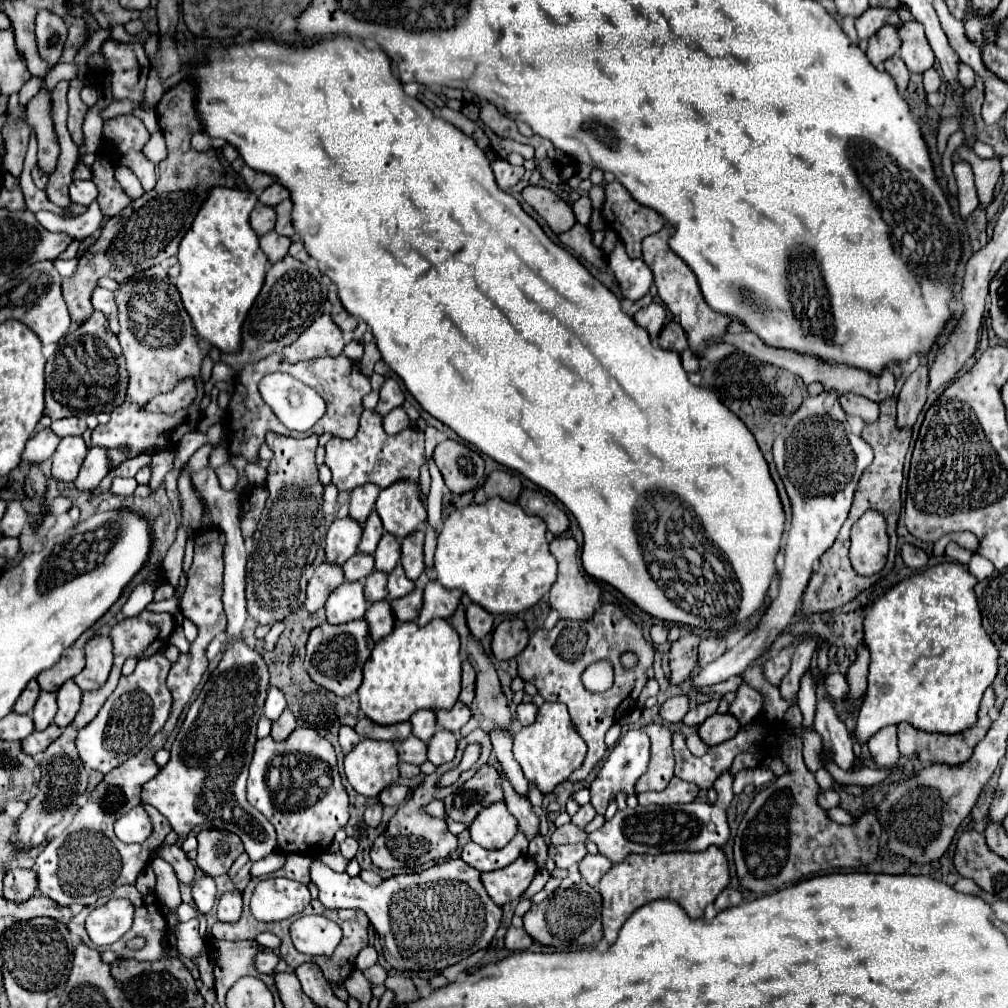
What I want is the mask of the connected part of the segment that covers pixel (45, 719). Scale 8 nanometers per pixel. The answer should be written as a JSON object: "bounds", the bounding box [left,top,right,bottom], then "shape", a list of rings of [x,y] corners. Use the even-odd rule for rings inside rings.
{"bounds":[32,693,56,731],"shape":[[[40,693],[34,709],[32,709],[32,721],[36,731],[46,729],[56,715],[56,695],[54,693]]]}

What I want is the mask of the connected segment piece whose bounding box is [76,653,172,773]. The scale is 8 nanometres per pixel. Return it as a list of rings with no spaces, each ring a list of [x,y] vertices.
[[[156,653],[152,657],[140,659],[132,675],[120,677],[118,687],[106,699],[100,713],[78,733],[76,747],[80,759],[88,767],[110,773],[114,767],[146,747],[146,743],[150,743],[150,739],[164,727],[172,707],[172,695],[166,687],[168,671],[170,661],[162,653]]]

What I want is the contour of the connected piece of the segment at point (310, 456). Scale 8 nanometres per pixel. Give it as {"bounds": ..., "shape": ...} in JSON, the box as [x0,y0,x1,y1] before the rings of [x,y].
{"bounds":[246,433,324,625],"shape":[[[270,433],[266,435],[266,445],[274,451],[274,457],[270,459],[270,467],[268,467],[268,501],[262,511],[262,519],[258,521],[258,529],[254,533],[254,553],[248,559],[248,575],[246,575],[248,615],[256,619],[260,625],[272,625],[284,621],[290,613],[298,611],[298,607],[304,603],[304,593],[306,593],[304,571],[312,565],[318,551],[316,515],[322,515],[322,493],[324,493],[324,485],[318,479],[318,467],[314,463],[318,435],[294,439],[294,437]]]}

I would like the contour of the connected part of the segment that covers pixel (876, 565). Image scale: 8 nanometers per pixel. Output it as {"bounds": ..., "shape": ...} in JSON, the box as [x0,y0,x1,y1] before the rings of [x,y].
{"bounds":[850,511,886,575],"shape":[[[866,511],[852,527],[850,561],[860,575],[874,575],[886,565],[886,521],[876,511]]]}

